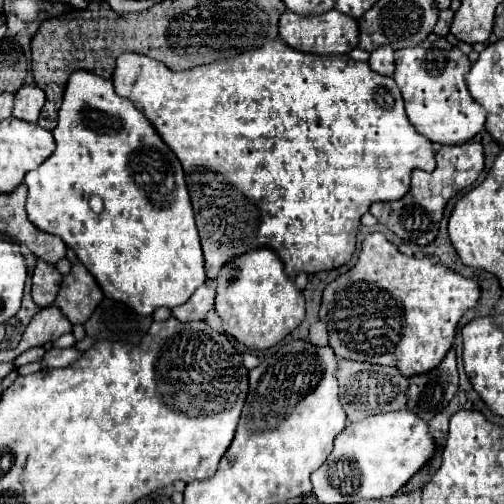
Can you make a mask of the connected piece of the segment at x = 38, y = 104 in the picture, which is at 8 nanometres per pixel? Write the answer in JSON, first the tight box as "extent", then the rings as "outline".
{"extent":[13,85,45,121],"outline":[[[23,85],[15,93],[13,117],[23,121],[37,121],[43,103],[45,103],[45,93],[37,85]]]}

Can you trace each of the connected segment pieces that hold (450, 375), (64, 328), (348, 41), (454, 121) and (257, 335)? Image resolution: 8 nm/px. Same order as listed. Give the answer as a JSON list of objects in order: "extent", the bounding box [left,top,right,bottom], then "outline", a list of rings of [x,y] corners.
[{"extent":[407,349,459,421],"outline":[[[451,349],[433,371],[415,375],[409,379],[409,383],[407,407],[415,415],[429,421],[433,415],[441,413],[453,399],[459,385],[455,349]]]},{"extent":[17,305,71,355],"outline":[[[51,305],[51,307],[43,307],[27,325],[19,345],[17,345],[17,355],[31,349],[31,347],[39,347],[47,341],[57,341],[61,335],[71,333],[71,323],[69,319],[59,311],[59,307]]]},{"extent":[279,9,359,55],"outline":[[[331,9],[321,15],[297,15],[293,11],[285,11],[279,19],[279,37],[293,49],[305,51],[305,53],[317,53],[317,55],[339,55],[349,53],[357,47],[359,41],[359,27],[357,21],[349,15],[343,15],[337,9]]]},{"extent":[395,35,485,145],"outline":[[[429,35],[415,47],[395,51],[395,75],[405,111],[411,125],[429,141],[441,145],[461,145],[473,139],[485,125],[485,109],[469,95],[465,73],[471,69],[467,55],[451,45],[445,37]]]},{"extent":[215,247,305,349],"outline":[[[259,247],[249,251],[247,255],[239,255],[239,259],[231,259],[225,263],[215,279],[217,295],[215,295],[215,311],[223,321],[223,331],[235,337],[239,343],[251,349],[269,349],[279,343],[285,335],[289,335],[305,317],[305,299],[303,293],[295,287],[295,283],[283,271],[283,263],[269,247]]]}]

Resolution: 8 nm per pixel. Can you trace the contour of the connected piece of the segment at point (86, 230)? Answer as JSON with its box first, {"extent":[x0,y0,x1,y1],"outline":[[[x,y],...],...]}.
{"extent":[25,71,205,315],"outline":[[[75,71],[71,75],[71,79],[67,81],[63,103],[61,103],[61,109],[59,109],[57,127],[53,129],[53,135],[55,135],[55,143],[57,143],[53,155],[49,159],[45,159],[45,163],[39,169],[33,169],[33,171],[29,171],[25,175],[25,185],[29,187],[27,203],[25,203],[29,221],[35,227],[43,229],[45,233],[61,237],[65,241],[65,245],[71,247],[77,253],[79,261],[83,261],[83,265],[97,279],[97,283],[103,289],[105,297],[111,297],[111,299],[121,301],[121,303],[127,303],[139,315],[151,315],[157,307],[173,309],[177,305],[183,305],[195,293],[195,289],[205,283],[205,269],[203,269],[203,253],[201,253],[199,233],[197,233],[197,227],[195,227],[193,207],[191,207],[191,201],[189,201],[189,191],[187,191],[187,185],[185,185],[181,163],[175,157],[175,153],[155,133],[155,129],[145,119],[145,115],[141,111],[137,111],[137,107],[129,99],[123,99],[123,97],[119,97],[115,93],[113,83],[109,79],[97,77],[95,73],[89,73],[89,71]]]}

